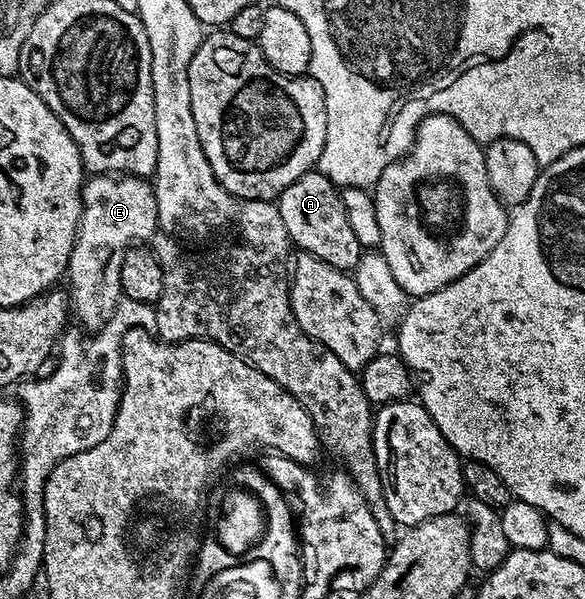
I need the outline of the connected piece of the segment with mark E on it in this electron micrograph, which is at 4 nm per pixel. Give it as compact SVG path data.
M91 175L86 178L83 187L83 210L79 216L77 235L73 243L73 251L69 255L65 274L65 281L71 284L71 289L69 288L70 312L73 314L74 320L76 317L84 325L84 327L82 326L84 330L98 331L102 329L107 324L107 320L115 314L115 308L119 306L123 297L121 263L127 249L136 243L150 242L156 236L158 229L157 199L150 180L130 175Z

